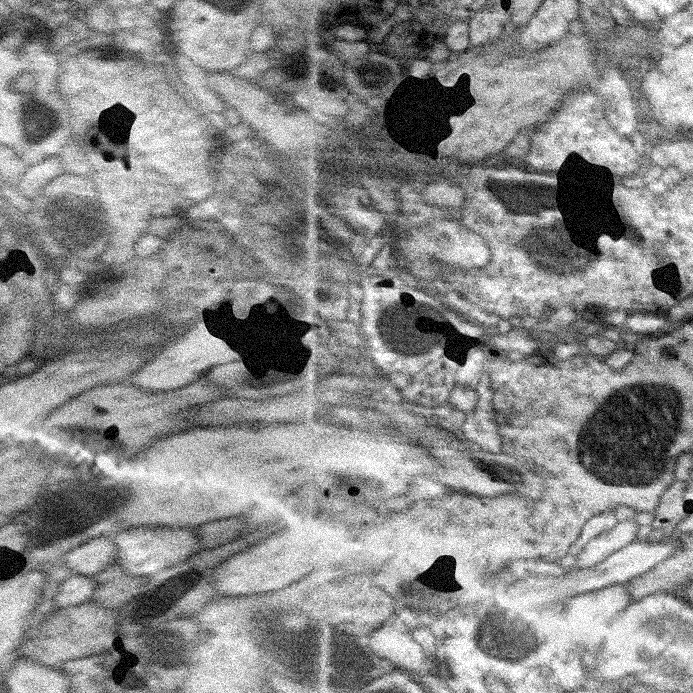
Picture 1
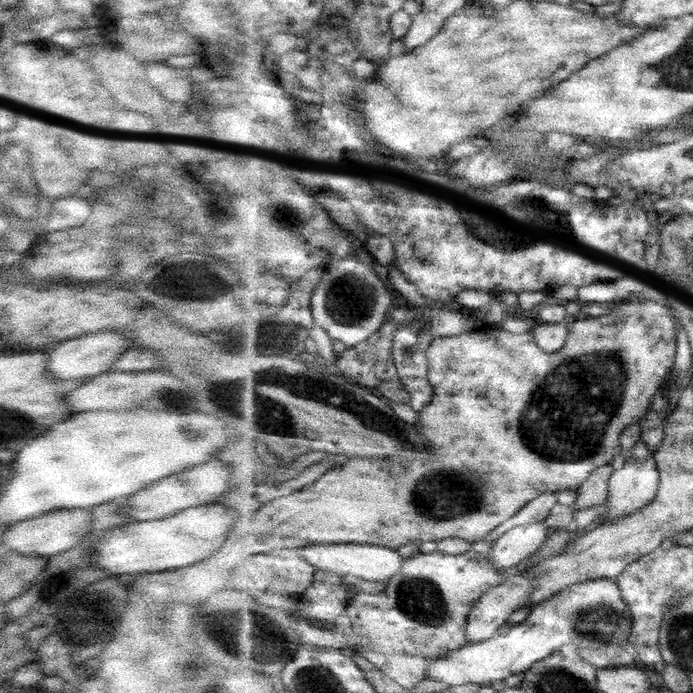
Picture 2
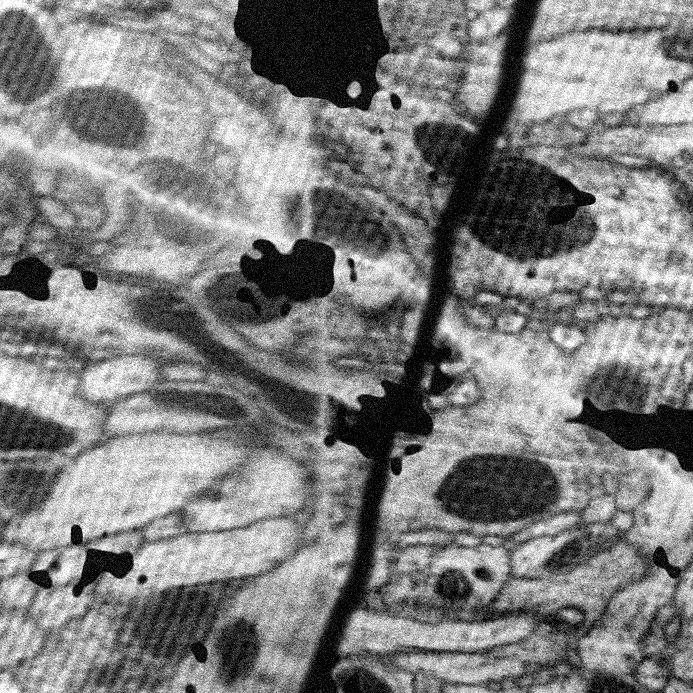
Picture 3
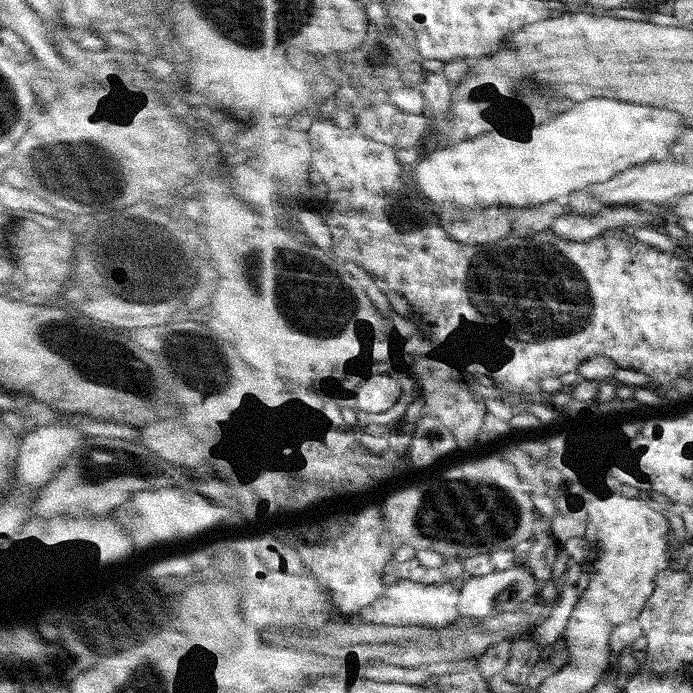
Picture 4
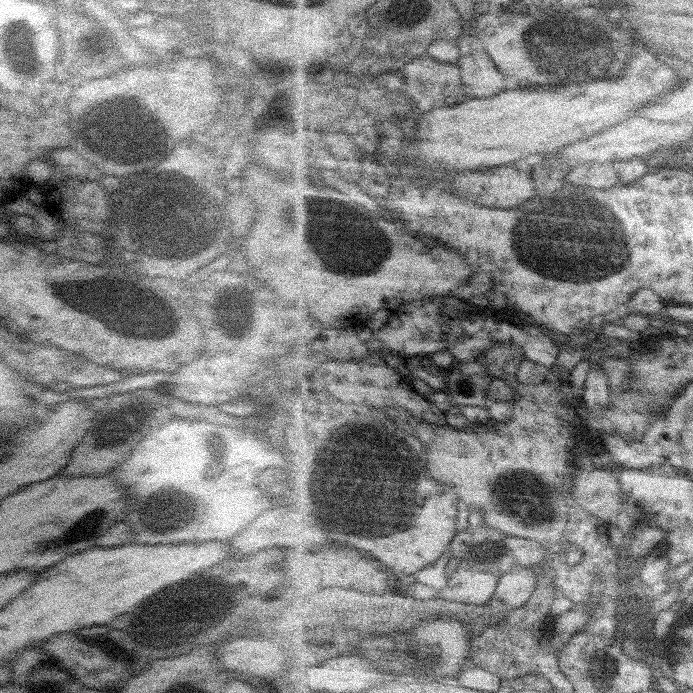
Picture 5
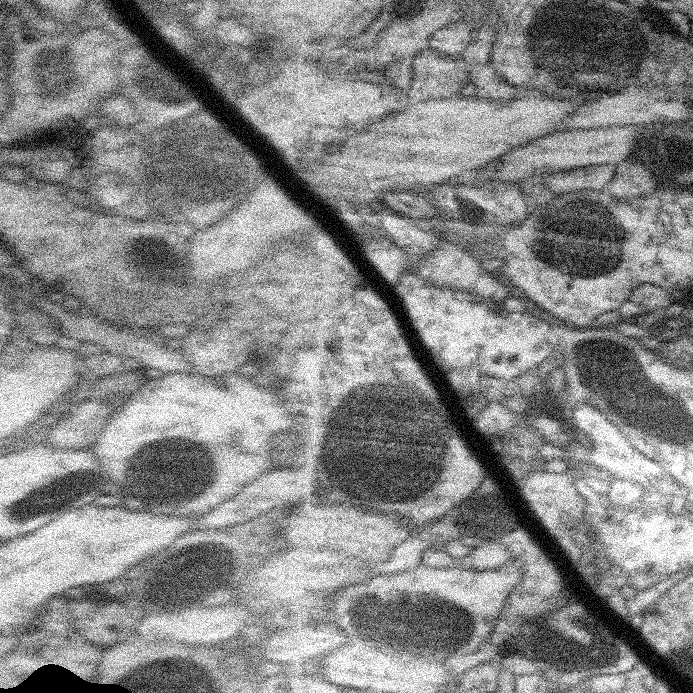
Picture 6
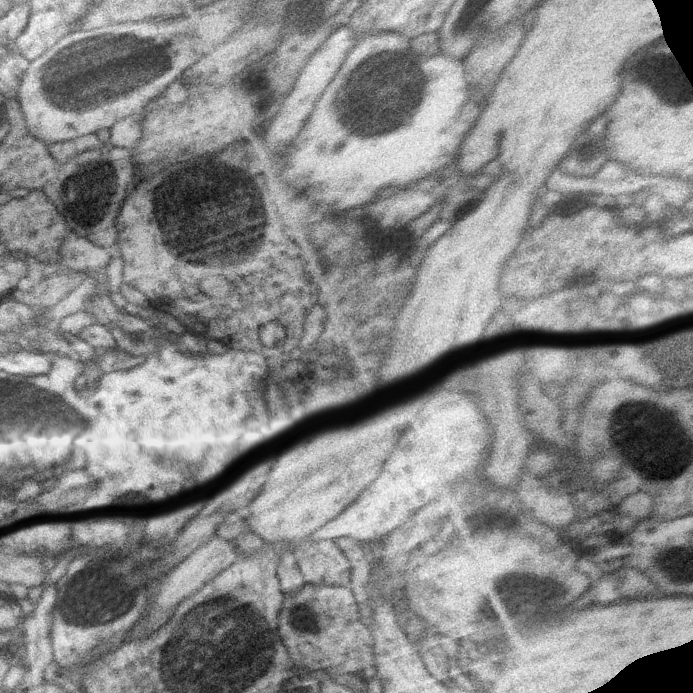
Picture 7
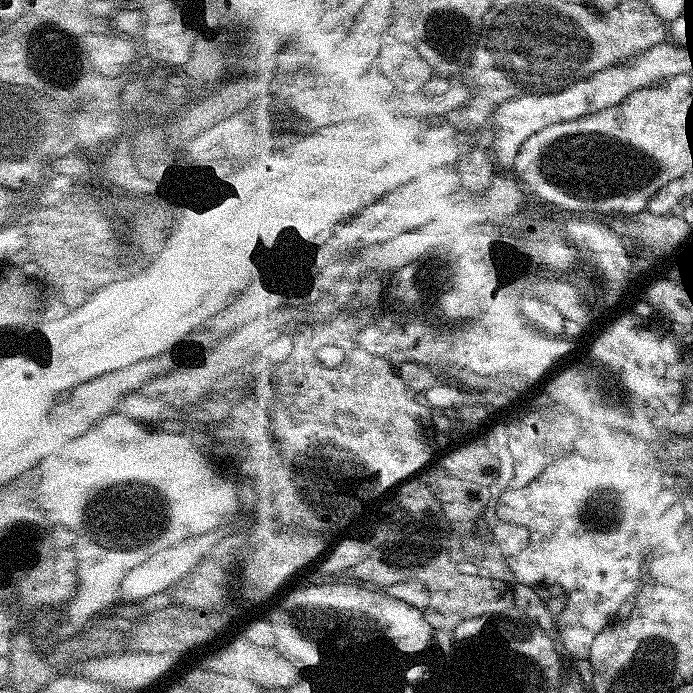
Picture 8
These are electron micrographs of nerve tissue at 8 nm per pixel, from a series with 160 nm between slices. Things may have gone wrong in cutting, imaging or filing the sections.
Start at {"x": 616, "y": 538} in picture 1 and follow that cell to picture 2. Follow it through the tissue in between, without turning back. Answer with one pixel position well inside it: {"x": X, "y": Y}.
{"x": 509, "y": 553}

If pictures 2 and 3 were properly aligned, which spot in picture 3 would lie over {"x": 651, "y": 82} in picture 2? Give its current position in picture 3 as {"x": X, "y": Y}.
{"x": 675, "y": 51}

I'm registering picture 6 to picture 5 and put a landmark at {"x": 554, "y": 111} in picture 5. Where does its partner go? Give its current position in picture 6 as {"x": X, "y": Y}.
{"x": 562, "y": 105}

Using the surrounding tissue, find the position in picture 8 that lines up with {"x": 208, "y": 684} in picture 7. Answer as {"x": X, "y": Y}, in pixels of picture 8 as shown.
{"x": 555, "y": 19}

